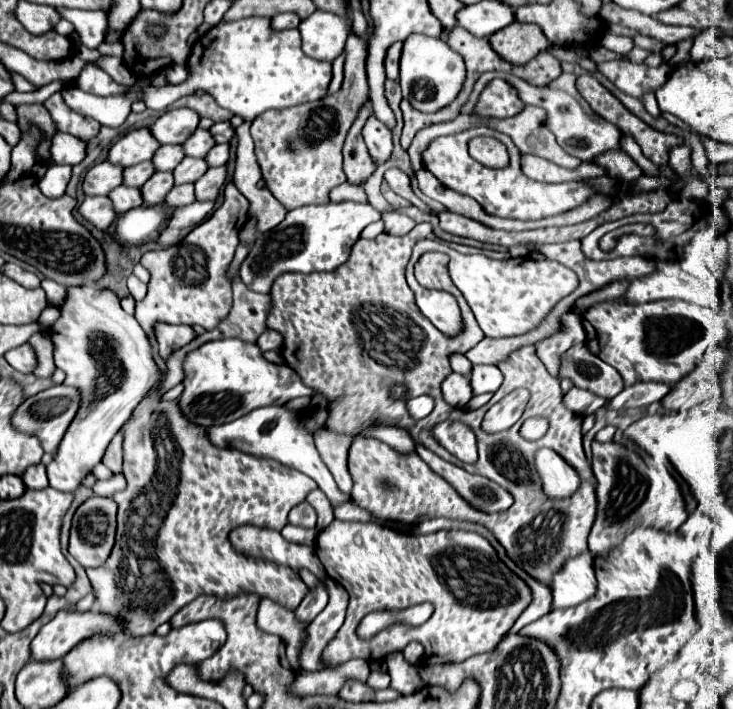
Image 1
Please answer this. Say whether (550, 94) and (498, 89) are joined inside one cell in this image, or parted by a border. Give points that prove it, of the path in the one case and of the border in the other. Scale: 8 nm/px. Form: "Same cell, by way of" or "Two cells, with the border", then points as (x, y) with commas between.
Two cells, with the border (485, 85), (496, 78), (504, 79), (517, 89), (519, 97), (526, 106)

